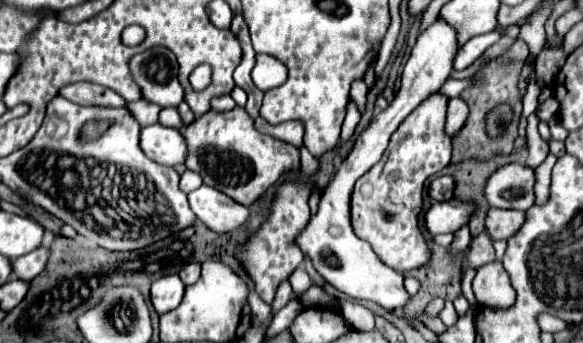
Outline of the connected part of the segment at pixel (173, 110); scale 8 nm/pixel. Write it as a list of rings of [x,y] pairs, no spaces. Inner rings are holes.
[[[163,107],[161,115],[159,115],[159,123],[163,123],[165,127],[181,127],[181,117],[177,107]]]

